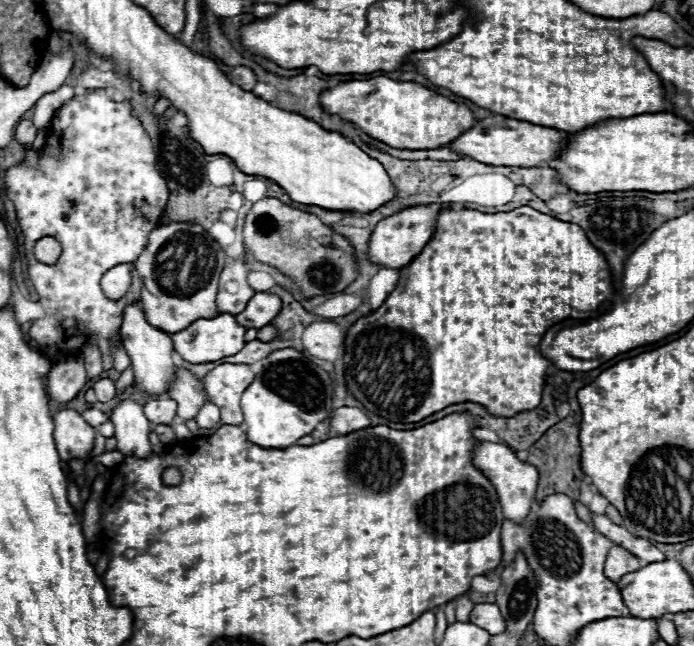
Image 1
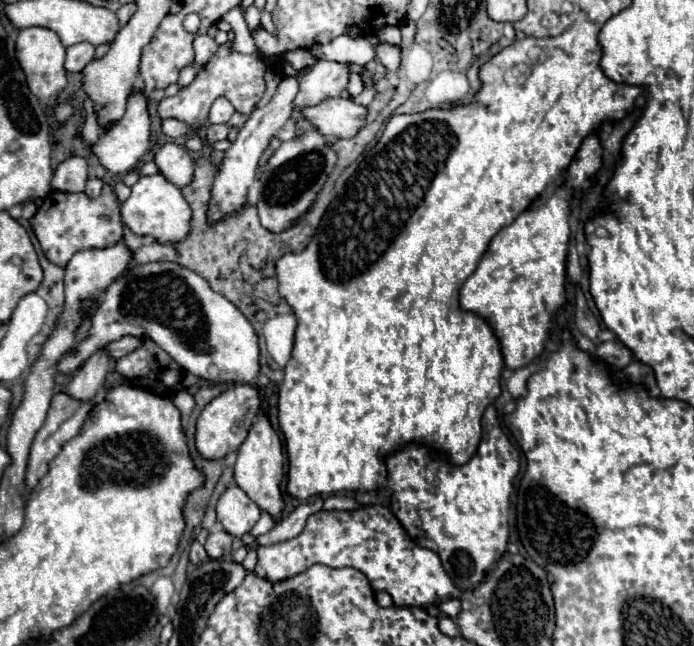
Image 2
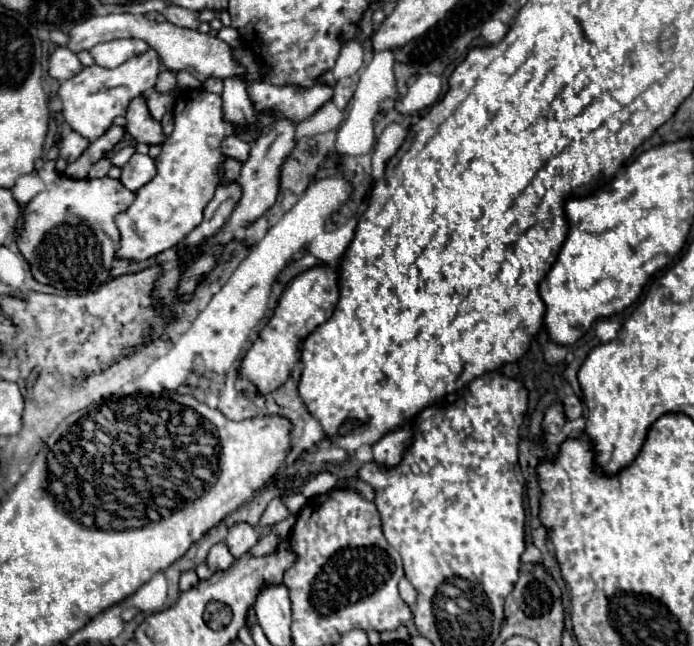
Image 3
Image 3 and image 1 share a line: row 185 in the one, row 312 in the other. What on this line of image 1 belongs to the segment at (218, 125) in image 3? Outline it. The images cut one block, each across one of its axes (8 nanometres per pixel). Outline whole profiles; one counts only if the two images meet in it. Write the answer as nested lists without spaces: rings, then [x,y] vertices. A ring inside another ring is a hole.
[[[172,222],[154,228],[136,260],[136,268],[144,280],[142,304],[146,320],[162,332],[172,334],[188,328],[188,324],[200,320],[200,316],[216,316],[218,278],[224,264],[226,252],[200,224]]]

